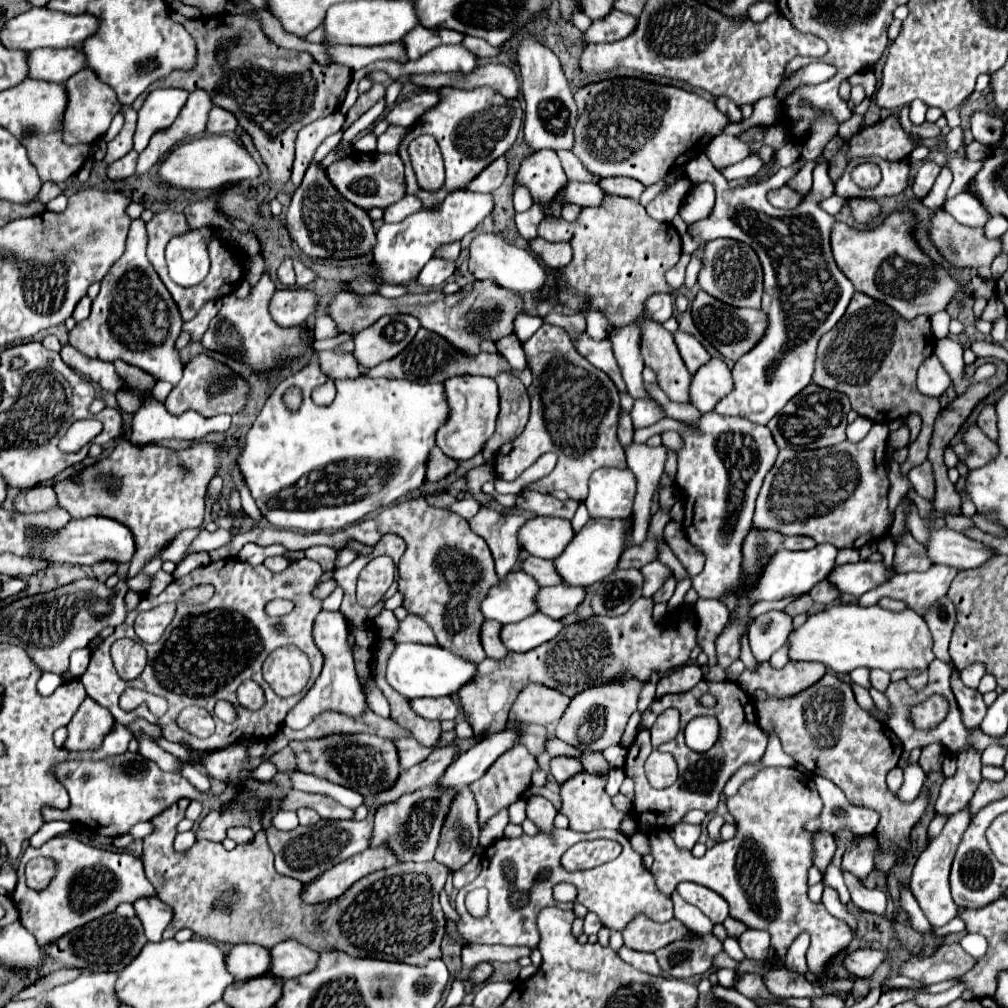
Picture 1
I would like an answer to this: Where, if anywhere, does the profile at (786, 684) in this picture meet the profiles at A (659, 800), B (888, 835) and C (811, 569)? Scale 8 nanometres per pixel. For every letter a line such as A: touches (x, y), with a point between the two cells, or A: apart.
A: touches (743, 689)
B: touches (799, 691)
C: apart

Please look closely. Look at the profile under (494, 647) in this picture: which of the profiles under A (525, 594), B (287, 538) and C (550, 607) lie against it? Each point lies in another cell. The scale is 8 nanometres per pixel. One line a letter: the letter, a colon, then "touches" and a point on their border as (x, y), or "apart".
A: touches (495, 621)
B: touches (481, 640)
C: apart

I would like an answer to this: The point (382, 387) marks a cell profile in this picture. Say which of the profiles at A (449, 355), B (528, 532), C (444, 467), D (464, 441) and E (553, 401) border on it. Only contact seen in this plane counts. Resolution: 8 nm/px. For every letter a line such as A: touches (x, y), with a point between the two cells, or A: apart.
A: touches (401, 378)
B: apart
C: touches (427, 462)
D: touches (448, 414)
E: apart

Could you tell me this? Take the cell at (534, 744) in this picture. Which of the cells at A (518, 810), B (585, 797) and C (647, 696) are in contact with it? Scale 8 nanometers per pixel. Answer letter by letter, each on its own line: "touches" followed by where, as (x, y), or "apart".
A: apart
B: apart
C: apart

